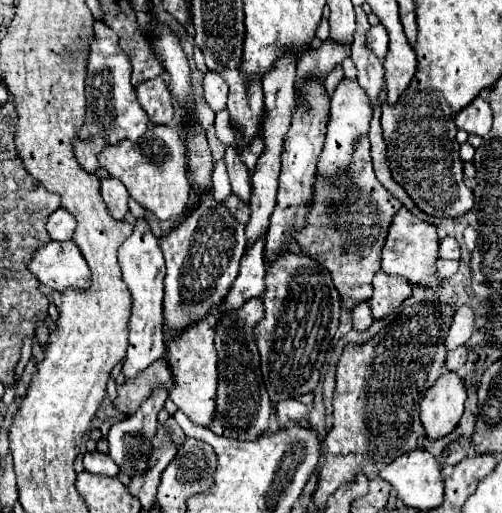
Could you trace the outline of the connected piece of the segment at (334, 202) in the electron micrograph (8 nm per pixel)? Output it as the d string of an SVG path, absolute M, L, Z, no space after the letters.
M367 136L361 138L355 148L349 174L343 174L333 182L325 182L317 176L315 194L307 226L295 236L295 240L307 250L307 254L313 254L317 262L329 270L345 306L353 308L357 302L371 298L371 280L381 268L385 236L393 214L401 208L401 202L375 178Z

